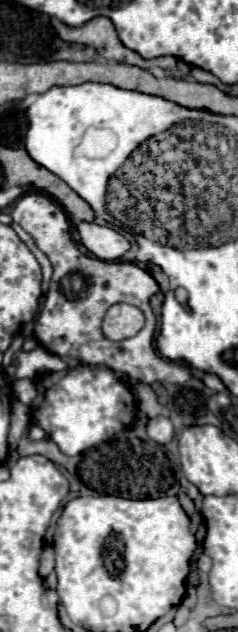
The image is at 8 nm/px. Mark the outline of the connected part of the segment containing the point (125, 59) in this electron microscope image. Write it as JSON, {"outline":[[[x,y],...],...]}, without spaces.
{"outline":[[[94,17],[88,23],[84,23],[82,27],[68,27],[62,21],[52,19],[52,27],[62,41],[92,47],[92,49],[96,49],[98,55],[102,55],[108,61],[120,61],[120,63],[142,67],[142,69],[150,69],[150,67],[174,69],[174,65],[176,65],[174,57],[156,57],[156,59],[146,61],[138,53],[126,49],[120,43],[116,29],[108,17]]]}

